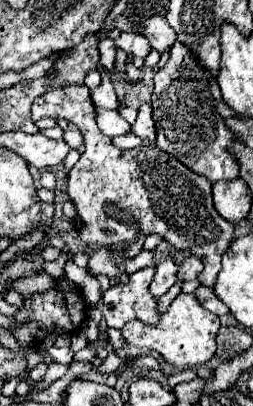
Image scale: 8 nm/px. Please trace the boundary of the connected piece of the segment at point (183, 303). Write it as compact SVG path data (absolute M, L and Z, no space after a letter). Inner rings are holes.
M179 293L155 327L147 327L143 323L127 323L127 327L121 329L129 345L157 351L167 363L171 363L177 369L207 363L215 355L217 331L219 331L219 317L203 309L193 293Z

